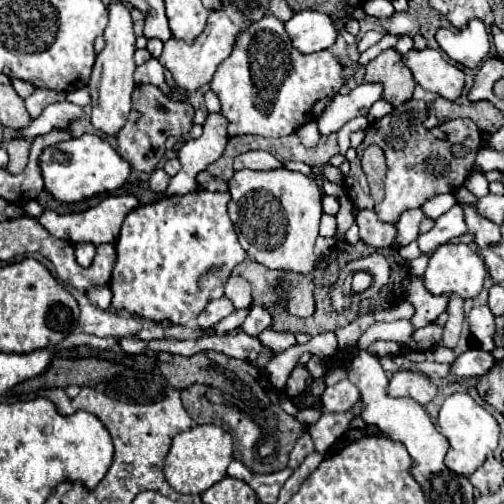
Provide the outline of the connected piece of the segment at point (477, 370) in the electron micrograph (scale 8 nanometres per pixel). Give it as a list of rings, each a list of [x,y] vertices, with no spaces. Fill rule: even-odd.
[[[470,349],[470,351],[462,353],[452,363],[452,375],[458,375],[458,377],[482,377],[494,365],[496,365],[496,359],[494,359],[492,353],[486,353],[486,351],[480,351],[480,349]]]

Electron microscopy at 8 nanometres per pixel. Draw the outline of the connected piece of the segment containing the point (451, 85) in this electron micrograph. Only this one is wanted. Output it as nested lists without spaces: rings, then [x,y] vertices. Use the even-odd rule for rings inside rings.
[[[412,49],[404,55],[404,63],[410,67],[418,85],[428,91],[438,93],[444,99],[456,101],[466,85],[466,75],[462,69],[454,67],[436,49]]]

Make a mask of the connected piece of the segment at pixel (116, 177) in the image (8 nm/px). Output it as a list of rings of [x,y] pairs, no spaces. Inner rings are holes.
[[[84,133],[82,137],[72,137],[70,141],[46,147],[40,155],[40,167],[44,175],[44,187],[54,199],[64,203],[74,203],[88,199],[98,193],[120,189],[132,171],[132,165],[120,157],[120,153],[102,137]]]

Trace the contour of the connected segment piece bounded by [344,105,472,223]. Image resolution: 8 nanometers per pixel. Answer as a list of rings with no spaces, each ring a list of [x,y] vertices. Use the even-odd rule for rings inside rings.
[[[400,105],[400,107],[394,107],[394,111],[390,115],[386,115],[384,119],[376,121],[374,125],[370,125],[366,129],[366,139],[358,147],[358,157],[350,163],[352,165],[350,173],[344,177],[346,193],[356,209],[372,207],[380,221],[396,223],[402,211],[406,211],[410,207],[422,207],[434,195],[456,193],[460,189],[460,185],[472,171],[472,157],[464,157],[464,161],[456,161],[456,157],[452,157],[452,153],[448,153],[448,145],[444,145],[444,141],[436,139],[430,133],[430,129],[424,127],[426,117],[428,117],[426,109],[422,109],[422,113],[420,113],[418,107],[412,107],[412,111],[408,111],[406,105]],[[372,143],[376,143],[384,149],[386,161],[388,161],[386,199],[380,205],[374,205],[368,187],[364,187],[362,183],[354,183],[354,181],[358,181],[358,173],[364,173],[360,167],[362,151]]]

